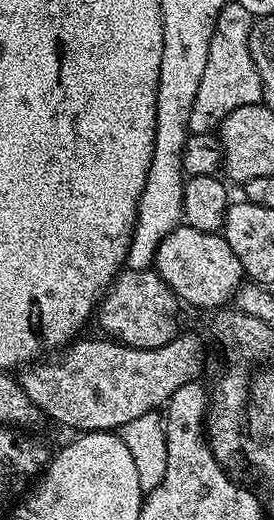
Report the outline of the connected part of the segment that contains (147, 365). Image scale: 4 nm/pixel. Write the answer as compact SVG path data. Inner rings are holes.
M177 334L175 339L158 349L126 347L123 343L108 337L84 338L80 337L69 343L55 357L44 357L27 364L18 375L20 388L24 390L26 397L30 397L37 412L41 416L49 415L54 422L61 423L64 427L73 427L73 432L76 433L115 432L147 411L155 412L163 408L174 389L182 389L182 385L195 380L199 376L196 374L204 367L204 347L196 335Z

